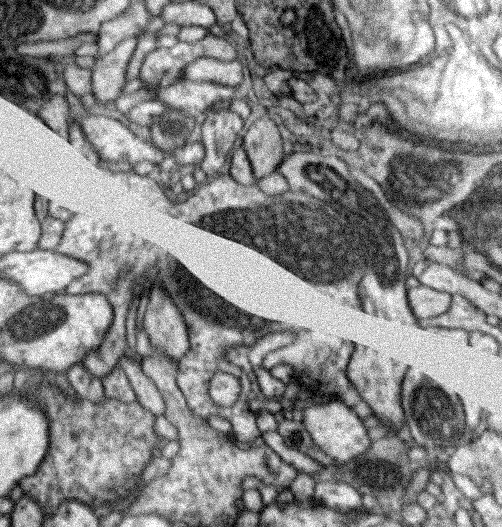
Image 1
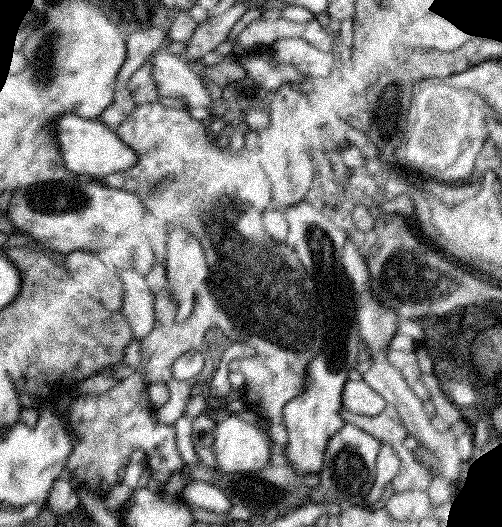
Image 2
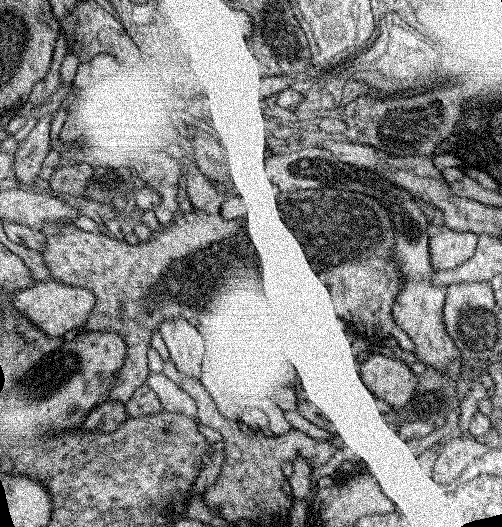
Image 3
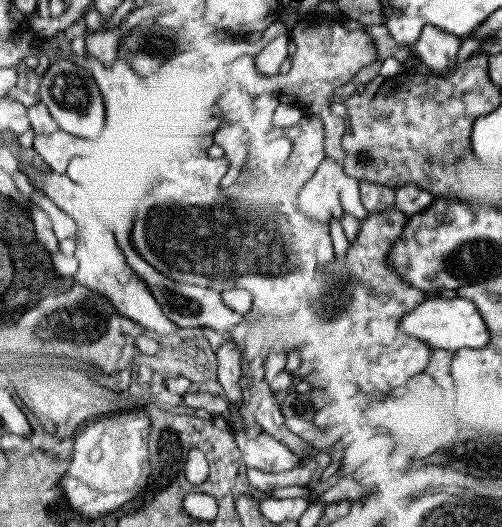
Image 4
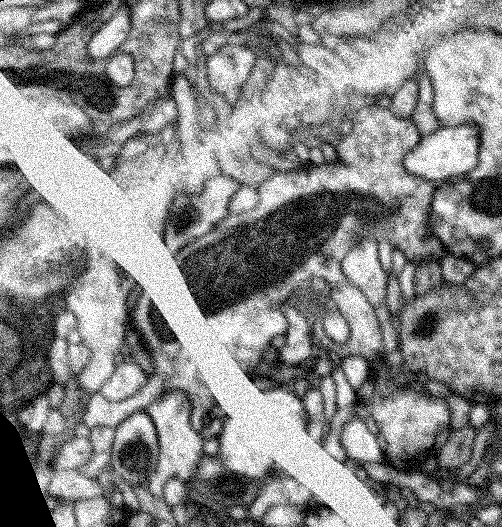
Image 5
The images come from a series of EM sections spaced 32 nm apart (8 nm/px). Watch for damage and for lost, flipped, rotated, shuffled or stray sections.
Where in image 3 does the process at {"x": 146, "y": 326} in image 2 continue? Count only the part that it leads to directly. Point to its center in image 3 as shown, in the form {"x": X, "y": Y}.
{"x": 174, "y": 399}

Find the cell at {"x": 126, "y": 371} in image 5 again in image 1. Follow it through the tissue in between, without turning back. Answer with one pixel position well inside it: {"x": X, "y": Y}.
{"x": 426, "y": 302}

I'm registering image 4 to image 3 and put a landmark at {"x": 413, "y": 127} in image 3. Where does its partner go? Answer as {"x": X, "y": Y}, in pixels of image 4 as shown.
{"x": 76, "y": 315}

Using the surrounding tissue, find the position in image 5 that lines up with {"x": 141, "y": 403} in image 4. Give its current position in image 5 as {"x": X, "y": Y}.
{"x": 96, "y": 142}

